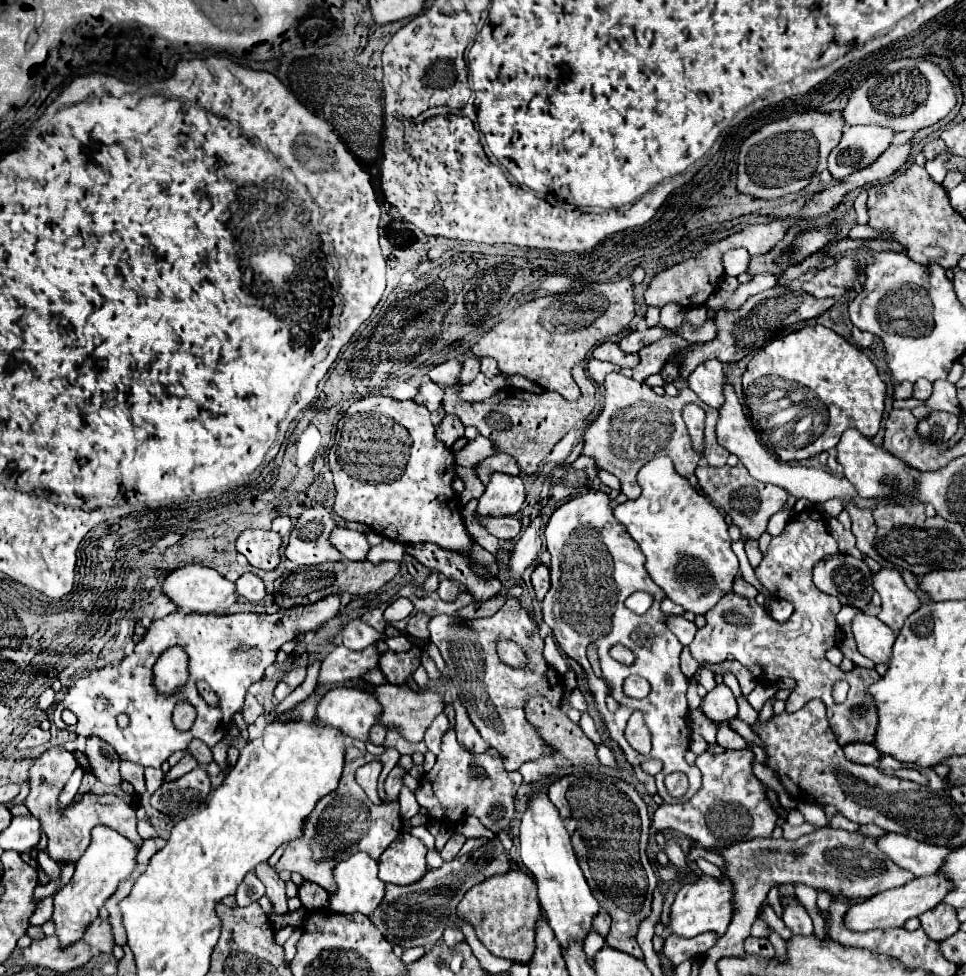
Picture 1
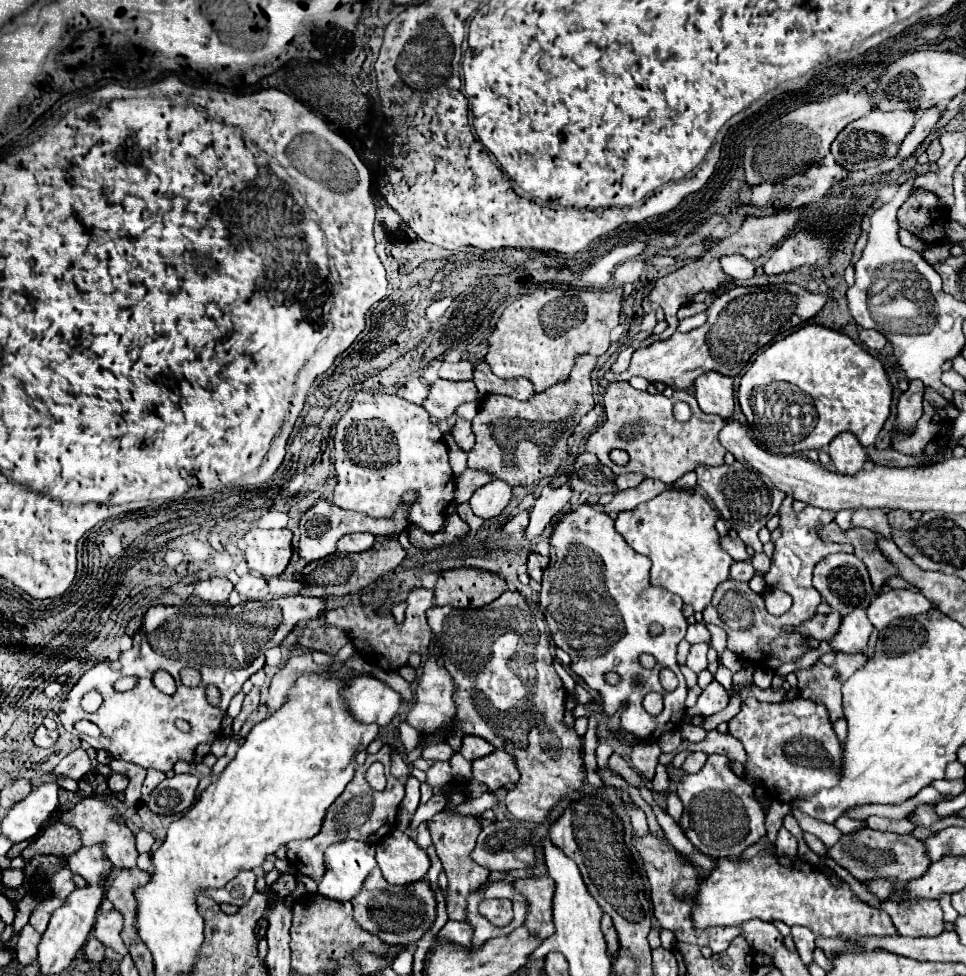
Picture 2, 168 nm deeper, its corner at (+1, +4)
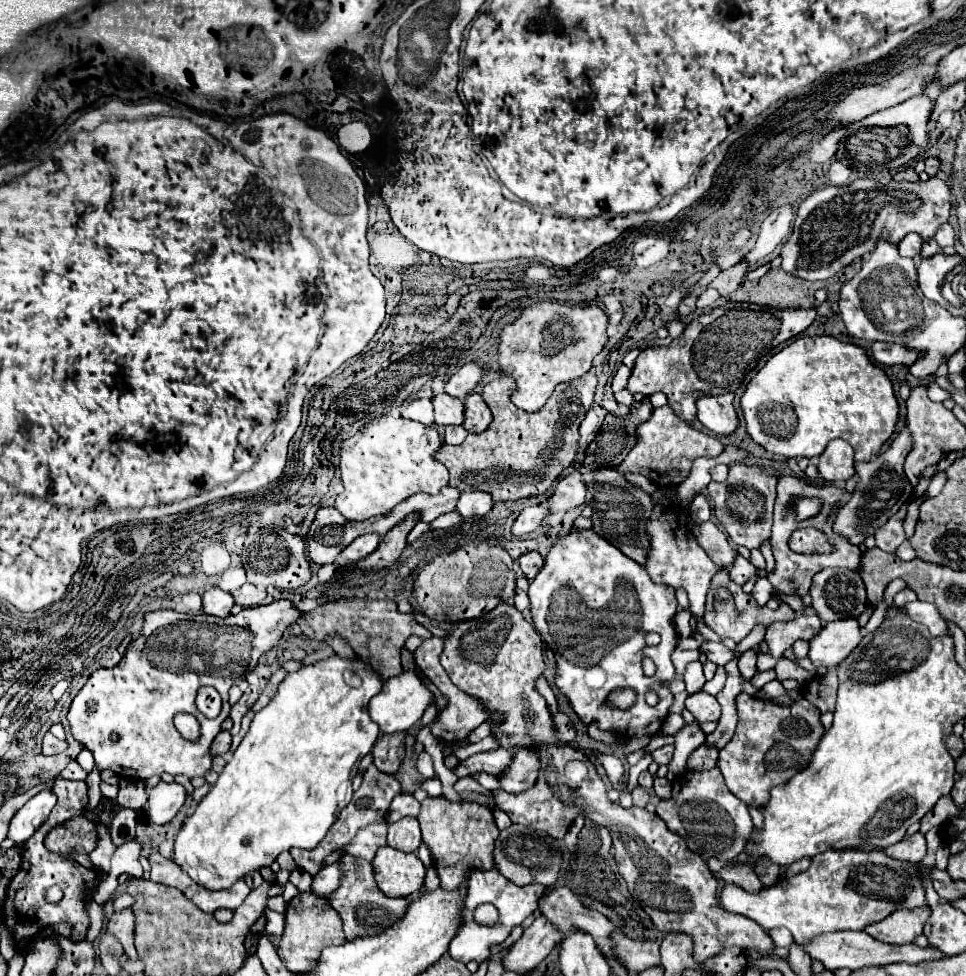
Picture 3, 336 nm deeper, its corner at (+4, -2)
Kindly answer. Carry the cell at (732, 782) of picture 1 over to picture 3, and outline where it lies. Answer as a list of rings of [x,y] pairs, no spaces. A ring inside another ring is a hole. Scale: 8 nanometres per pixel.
[[[719,770],[685,772],[681,780],[673,782],[673,796],[657,804],[657,816],[665,820],[671,832],[685,838],[687,846],[701,854],[701,858],[717,858],[721,862],[735,860],[747,846],[753,834],[753,822],[745,802],[735,798],[725,786]]]

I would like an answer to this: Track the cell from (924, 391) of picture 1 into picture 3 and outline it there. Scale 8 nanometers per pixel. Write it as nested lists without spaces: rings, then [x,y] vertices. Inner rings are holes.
[[[905,426],[895,440],[891,442],[889,450],[881,452],[873,462],[857,462],[855,472],[859,474],[859,484],[855,492],[851,494],[851,500],[841,508],[835,520],[835,530],[843,536],[847,536],[853,544],[863,544],[867,536],[873,534],[875,528],[883,526],[897,510],[899,506],[911,496],[911,482],[905,478],[903,472],[903,462],[905,456],[909,454],[909,448],[913,446],[913,436],[909,434],[909,426]]]

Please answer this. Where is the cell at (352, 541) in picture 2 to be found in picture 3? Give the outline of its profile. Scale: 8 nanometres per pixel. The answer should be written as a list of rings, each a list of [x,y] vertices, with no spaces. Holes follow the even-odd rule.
[[[365,534],[365,536],[353,540],[353,542],[337,556],[337,562],[339,562],[339,564],[357,562],[357,560],[369,556],[377,546],[379,546],[379,536],[377,536],[377,534]]]

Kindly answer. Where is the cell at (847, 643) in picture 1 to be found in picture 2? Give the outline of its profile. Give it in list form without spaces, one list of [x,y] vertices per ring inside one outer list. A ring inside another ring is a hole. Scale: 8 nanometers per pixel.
[[[830,612],[830,614],[814,614],[810,620],[802,622],[800,626],[784,626],[784,632],[798,632],[802,636],[810,636],[816,640],[828,640],[828,636],[832,636],[832,632],[836,632],[836,628],[840,626],[840,614]]]

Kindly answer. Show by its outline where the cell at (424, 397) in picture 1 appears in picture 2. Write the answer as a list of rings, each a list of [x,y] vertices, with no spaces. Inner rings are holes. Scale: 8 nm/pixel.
[[[436,380],[424,402],[424,410],[436,420],[446,420],[456,412],[460,404],[474,402],[476,398],[478,398],[478,390],[472,380],[468,382]]]

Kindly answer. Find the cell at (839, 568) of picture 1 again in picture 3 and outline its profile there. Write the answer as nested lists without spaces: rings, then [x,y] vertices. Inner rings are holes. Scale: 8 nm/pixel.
[[[825,568],[813,576],[811,606],[821,622],[857,618],[867,608],[865,586],[857,570]]]

